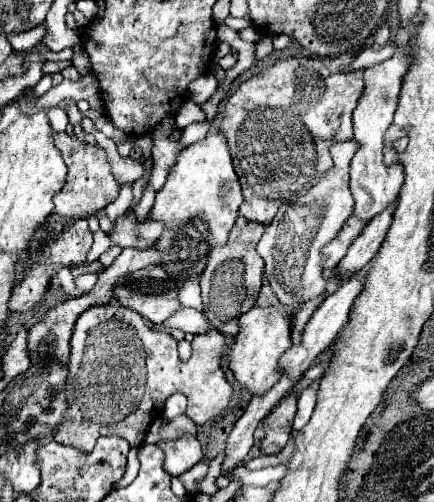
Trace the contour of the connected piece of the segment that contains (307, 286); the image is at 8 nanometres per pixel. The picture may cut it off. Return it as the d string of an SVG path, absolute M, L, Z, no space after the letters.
M343 141L331 147L333 171L329 171L321 181L311 187L297 201L285 201L273 223L265 227L265 237L257 245L257 253L265 261L265 277L277 295L279 303L291 313L299 313L301 307L315 297L323 295L327 289L327 279L323 273L321 249L329 243L343 223L353 215L353 195L349 191L349 163L357 151L357 141Z

